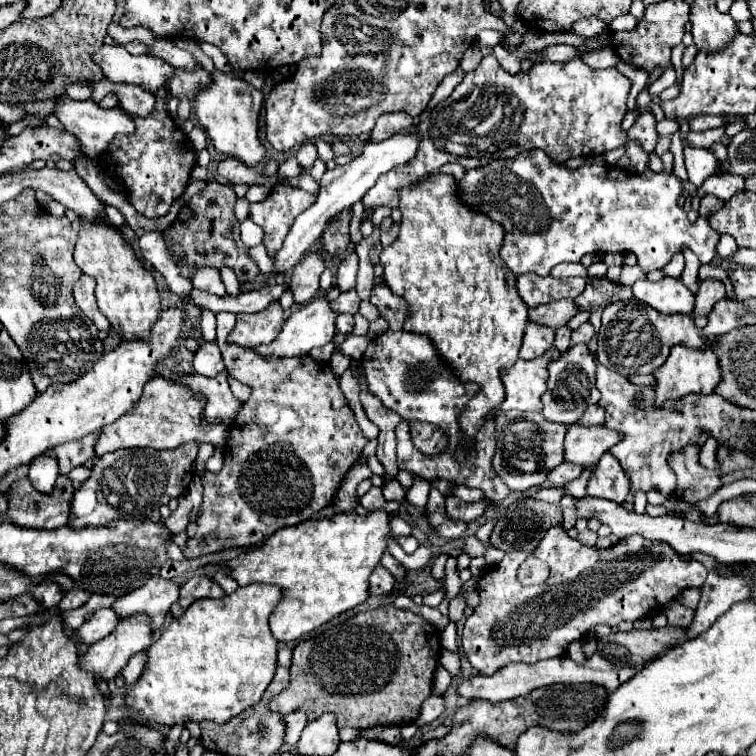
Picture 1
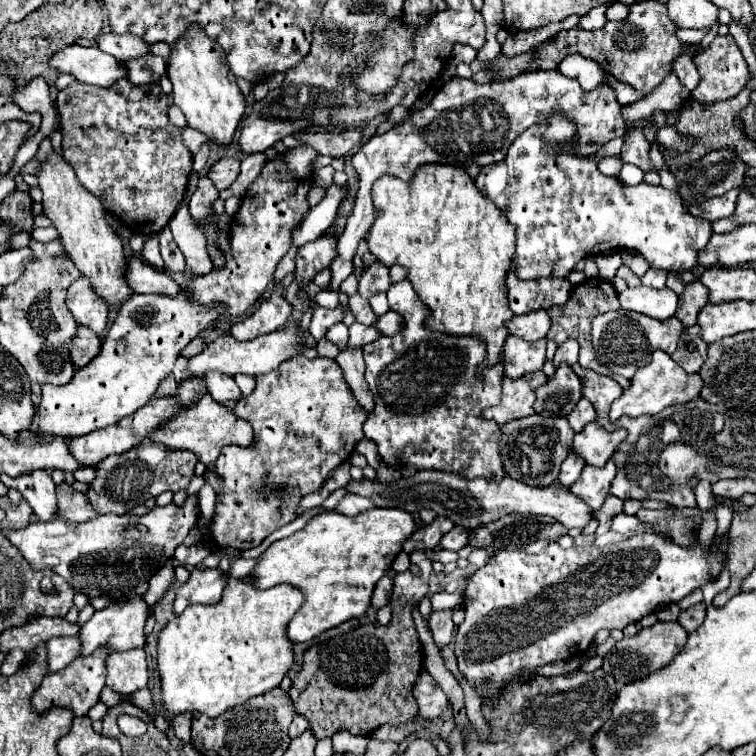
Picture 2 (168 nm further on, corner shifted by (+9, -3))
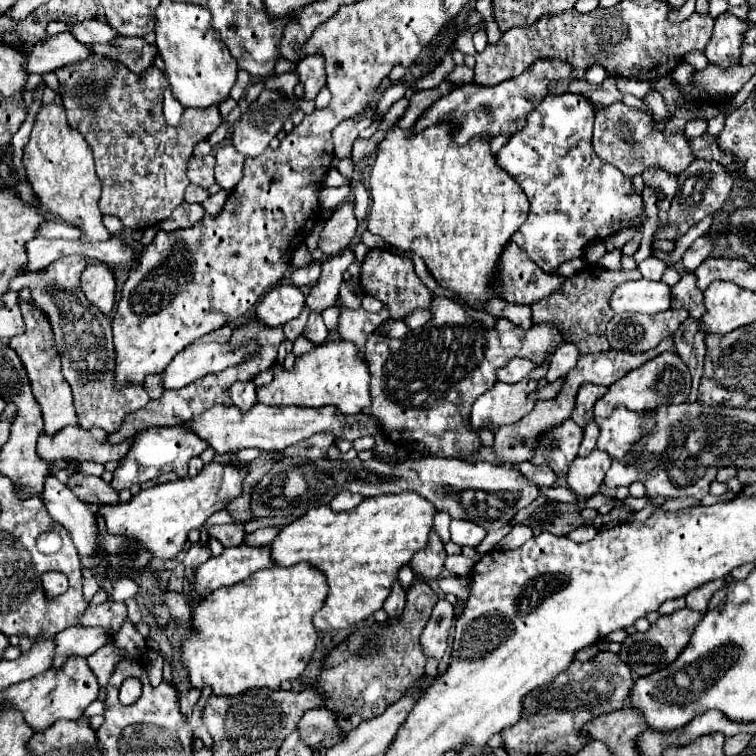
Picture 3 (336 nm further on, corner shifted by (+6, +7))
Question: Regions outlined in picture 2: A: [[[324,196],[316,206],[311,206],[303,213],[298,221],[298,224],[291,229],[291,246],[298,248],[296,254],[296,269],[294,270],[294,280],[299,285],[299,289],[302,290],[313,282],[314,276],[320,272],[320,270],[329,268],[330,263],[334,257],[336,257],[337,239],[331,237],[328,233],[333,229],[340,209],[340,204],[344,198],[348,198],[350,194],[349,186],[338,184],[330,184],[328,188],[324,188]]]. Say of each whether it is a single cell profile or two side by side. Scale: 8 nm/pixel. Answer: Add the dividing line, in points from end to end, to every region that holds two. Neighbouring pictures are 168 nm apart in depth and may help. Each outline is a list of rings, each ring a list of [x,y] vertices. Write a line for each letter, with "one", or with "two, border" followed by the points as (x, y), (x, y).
A: two, border (327, 234), (306, 242), (298, 248)

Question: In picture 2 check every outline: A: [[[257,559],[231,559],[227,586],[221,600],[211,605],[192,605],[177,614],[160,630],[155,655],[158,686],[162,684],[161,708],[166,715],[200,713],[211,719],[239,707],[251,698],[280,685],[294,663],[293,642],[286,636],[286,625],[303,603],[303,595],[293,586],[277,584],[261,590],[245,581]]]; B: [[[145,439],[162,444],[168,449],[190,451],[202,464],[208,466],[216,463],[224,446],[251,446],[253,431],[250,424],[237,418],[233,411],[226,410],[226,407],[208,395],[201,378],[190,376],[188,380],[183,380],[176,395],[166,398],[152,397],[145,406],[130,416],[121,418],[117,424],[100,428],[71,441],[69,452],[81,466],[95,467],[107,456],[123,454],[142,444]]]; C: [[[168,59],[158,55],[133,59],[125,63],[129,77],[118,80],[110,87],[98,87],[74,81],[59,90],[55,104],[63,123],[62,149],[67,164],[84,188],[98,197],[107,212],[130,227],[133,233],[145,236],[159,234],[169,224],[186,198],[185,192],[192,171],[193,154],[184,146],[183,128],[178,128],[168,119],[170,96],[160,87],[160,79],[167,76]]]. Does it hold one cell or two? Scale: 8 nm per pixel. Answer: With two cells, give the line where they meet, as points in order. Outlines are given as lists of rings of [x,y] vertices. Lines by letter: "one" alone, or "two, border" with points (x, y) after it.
A: one
B: two, border (206, 393), (202, 393), (192, 403), (181, 407), (166, 421), (160, 423), (147, 438)
C: two, border (127, 78), (136, 84), (158, 83)

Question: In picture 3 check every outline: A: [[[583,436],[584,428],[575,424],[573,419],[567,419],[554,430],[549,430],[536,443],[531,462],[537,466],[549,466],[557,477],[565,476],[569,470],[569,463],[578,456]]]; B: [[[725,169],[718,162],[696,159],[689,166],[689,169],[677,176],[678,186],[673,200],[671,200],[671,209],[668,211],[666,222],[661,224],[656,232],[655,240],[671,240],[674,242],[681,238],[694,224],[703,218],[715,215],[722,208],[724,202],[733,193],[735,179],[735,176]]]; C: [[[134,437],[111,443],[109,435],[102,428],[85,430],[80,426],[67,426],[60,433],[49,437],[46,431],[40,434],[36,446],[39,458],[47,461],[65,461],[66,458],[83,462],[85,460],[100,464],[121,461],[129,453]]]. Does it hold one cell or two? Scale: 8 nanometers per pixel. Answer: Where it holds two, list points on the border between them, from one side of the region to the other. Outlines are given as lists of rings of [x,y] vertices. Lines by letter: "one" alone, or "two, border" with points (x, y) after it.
A: one
B: one
C: one

